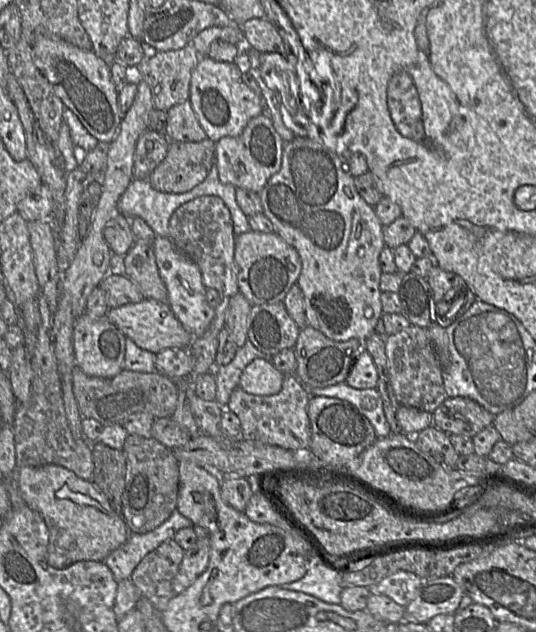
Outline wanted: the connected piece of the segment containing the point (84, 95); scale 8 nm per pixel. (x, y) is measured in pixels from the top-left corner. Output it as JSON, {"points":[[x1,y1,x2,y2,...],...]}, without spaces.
{"points":[[52,35,38,36,32,48,33,61,39,71,51,84,55,95,80,120,84,128,100,144,109,144,117,135,121,118,118,110,117,90,110,76,110,61,97,56,92,50,79,47]]}

